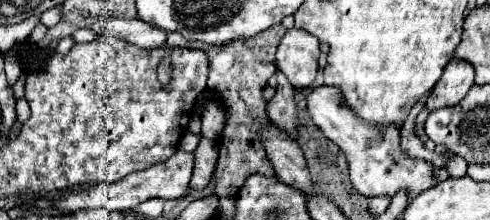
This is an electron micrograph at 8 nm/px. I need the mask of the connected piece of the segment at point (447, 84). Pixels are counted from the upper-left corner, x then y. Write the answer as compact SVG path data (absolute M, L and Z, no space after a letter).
M452 59L446 65L442 79L436 83L432 95L428 97L426 109L436 111L460 103L460 99L468 93L472 85L474 85L474 67L462 59Z

